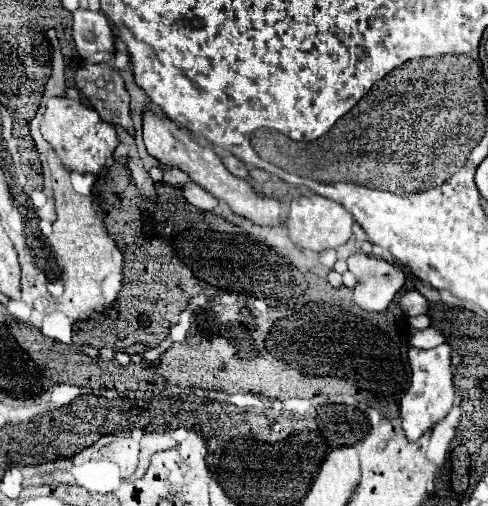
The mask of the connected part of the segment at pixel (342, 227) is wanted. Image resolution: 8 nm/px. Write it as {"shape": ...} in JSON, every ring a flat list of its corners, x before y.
{"shape":[[318,194,294,198,290,202,290,214,286,218,286,228,288,228,290,240,296,246,300,246,304,250,312,250,312,252,322,252,322,250,338,248,338,246,346,244,348,238,352,236,352,224,354,224,354,220,346,208,342,208,338,202,318,196]]}

